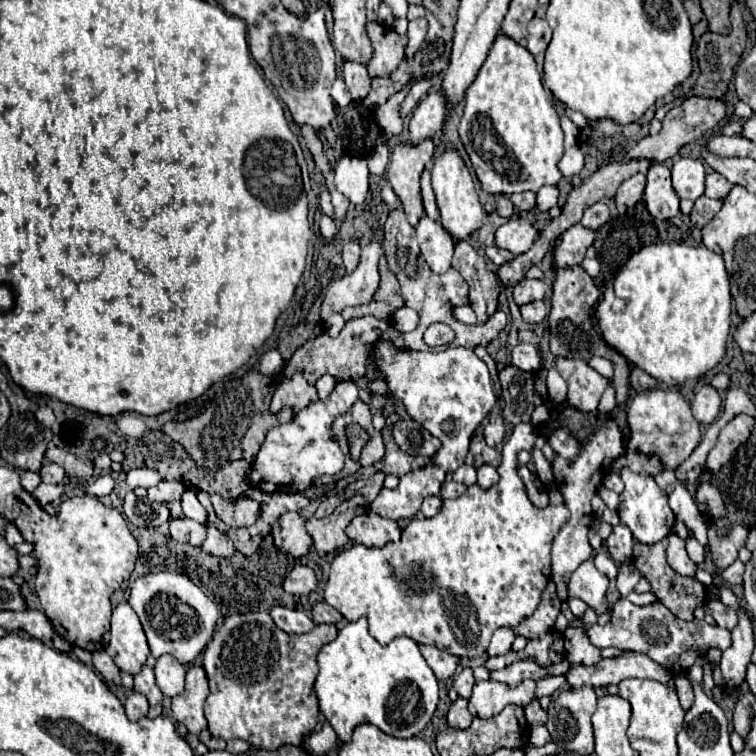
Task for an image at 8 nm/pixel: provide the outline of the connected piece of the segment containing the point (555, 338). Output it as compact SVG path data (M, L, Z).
M575 265L571 269L557 269L557 277L553 283L553 309L549 315L551 325L551 353L555 357L567 357L567 359L591 359L593 355L605 357L615 365L615 395L617 405L623 405L629 395L629 361L611 349L607 343L603 343L595 323L593 323L593 309L597 299L601 297L599 289L595 287L593 279L587 275L587 271L581 265Z

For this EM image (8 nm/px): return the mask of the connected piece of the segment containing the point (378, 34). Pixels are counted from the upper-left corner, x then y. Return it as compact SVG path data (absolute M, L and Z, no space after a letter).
M369 23L367 33L373 43L373 55L371 55L371 63L367 63L367 71L373 79L389 77L397 69L397 65L405 59L407 37L391 35L385 41L385 27L381 27L379 23Z

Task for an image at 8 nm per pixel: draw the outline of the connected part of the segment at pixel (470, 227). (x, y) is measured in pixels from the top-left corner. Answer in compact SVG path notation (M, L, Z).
M447 149L441 155L437 155L431 175L433 175L433 191L437 197L437 207L439 207L443 229L457 241L471 237L475 231L481 229L485 210L479 203L475 183L469 175L469 169L463 163L463 159L459 157L459 153L453 149Z

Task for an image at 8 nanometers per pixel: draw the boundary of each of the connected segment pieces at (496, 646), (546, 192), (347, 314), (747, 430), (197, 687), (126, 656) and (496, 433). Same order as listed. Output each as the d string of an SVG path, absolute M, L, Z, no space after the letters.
M503 627L503 629L499 629L499 631L493 633L487 653L489 653L491 657L493 657L493 655L505 655L505 653L511 651L511 643L513 643L513 641L515 641L513 631L507 629L507 627Z
M545 185L537 193L537 209L539 211L549 211L551 207L557 205L557 199L559 199L559 189L553 187L553 185Z
M383 257L379 259L379 275L381 275L381 285L379 285L373 301L369 305L361 305L361 307L347 307L341 313L345 321L349 321L353 317L363 317L363 315L373 315L377 319L389 319L399 307L403 307L399 281L387 269L387 261Z
M737 415L733 417L725 429L721 431L719 439L717 439L717 445L713 447L713 451L708 454L706 461L706 468L712 473L718 472L729 459L731 455L735 453L735 449L745 443L753 431L753 417L749 415Z
M201 665L189 667L185 679L185 691L173 699L171 711L177 723L185 725L187 731L193 735L199 735L203 729L207 729L207 721L203 715L207 695L209 695L209 683L203 667Z
M119 603L113 609L111 641L105 651L115 661L115 665L129 675L137 675L145 665L149 645L141 629L139 617L129 607L129 603Z
M489 417L489 423L484 428L483 435L489 447L497 447L505 437L503 419L501 417Z

